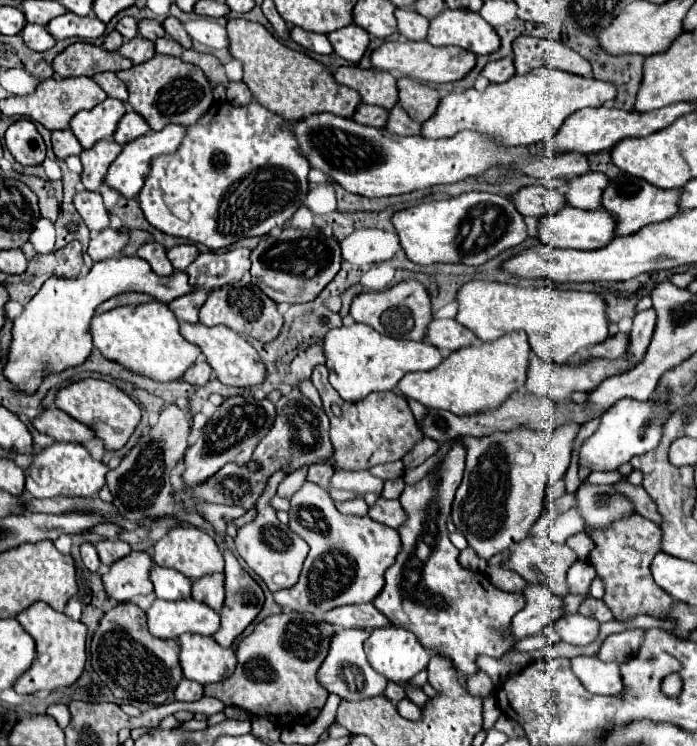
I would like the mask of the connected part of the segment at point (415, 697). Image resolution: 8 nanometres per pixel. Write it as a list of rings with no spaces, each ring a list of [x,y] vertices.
[[[404,684],[404,688],[406,688],[406,694],[408,694],[408,698],[416,704],[416,706],[424,706],[424,704],[428,704],[428,696],[422,692],[422,690],[418,690],[418,688],[410,688],[408,684]]]

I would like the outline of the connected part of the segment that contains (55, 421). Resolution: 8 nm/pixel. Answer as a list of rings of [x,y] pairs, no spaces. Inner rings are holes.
[[[48,408],[44,410],[38,418],[32,420],[34,428],[42,434],[52,436],[58,442],[88,442],[96,438],[92,428],[86,428],[86,424],[80,424],[78,420],[70,418],[66,412],[58,408]]]

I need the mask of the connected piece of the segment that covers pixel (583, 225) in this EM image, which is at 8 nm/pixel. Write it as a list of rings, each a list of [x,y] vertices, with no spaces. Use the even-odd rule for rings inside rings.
[[[566,206],[564,210],[548,216],[542,220],[540,226],[540,240],[552,248],[574,248],[574,250],[598,250],[610,244],[616,236],[616,216],[606,212],[604,208],[584,212],[578,208]]]

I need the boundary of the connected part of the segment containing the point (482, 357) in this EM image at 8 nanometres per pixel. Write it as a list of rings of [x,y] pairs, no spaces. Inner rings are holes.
[[[516,330],[492,342],[460,348],[434,370],[406,374],[398,386],[406,398],[414,398],[428,408],[444,408],[456,414],[486,412],[504,404],[508,396],[512,396],[526,384],[530,352],[528,334]]]

